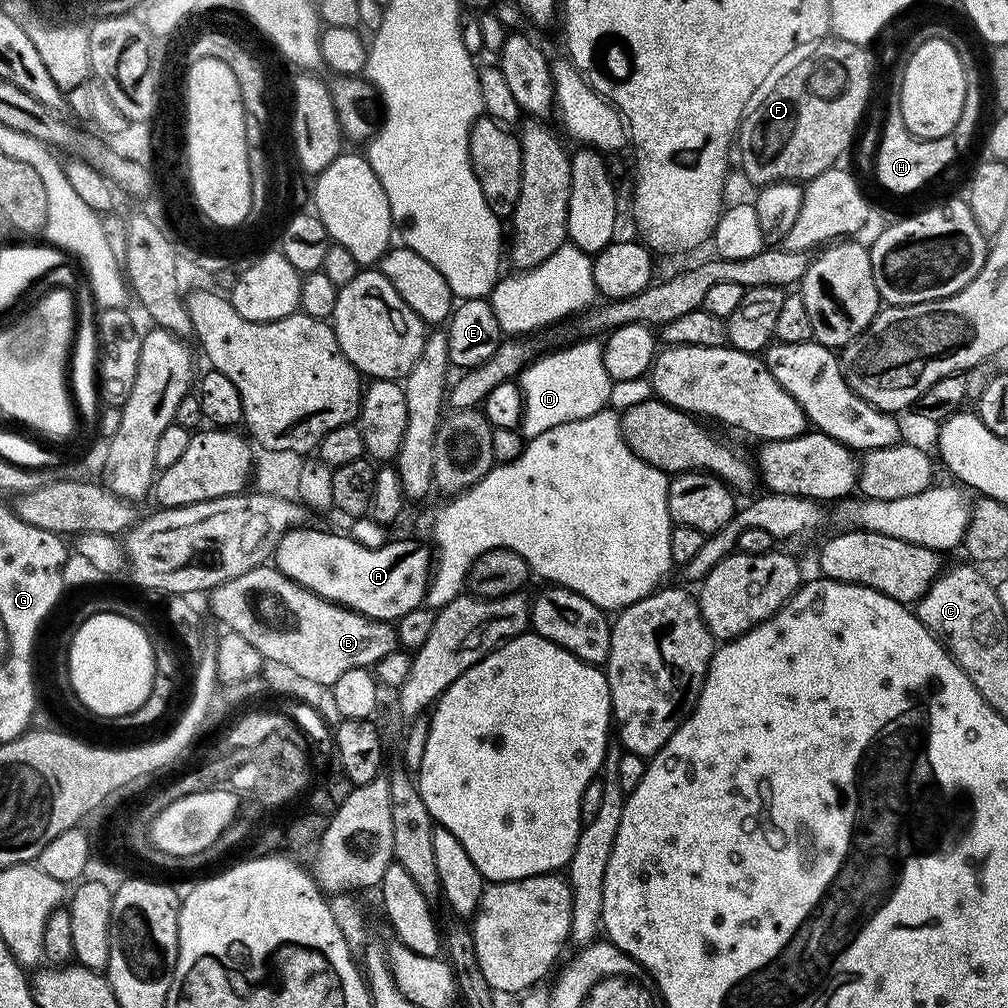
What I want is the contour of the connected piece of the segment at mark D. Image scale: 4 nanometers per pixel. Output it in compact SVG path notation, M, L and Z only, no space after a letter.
M580 338L577 344L568 344L557 352L548 352L531 361L518 377L520 392L524 395L524 417L520 420L519 431L531 438L538 434L546 434L546 430L554 430L554 426L562 426L562 422L574 422L578 418L590 418L590 414L598 414L609 407L608 399L612 396L614 382L606 374L604 365L604 349L596 338Z

